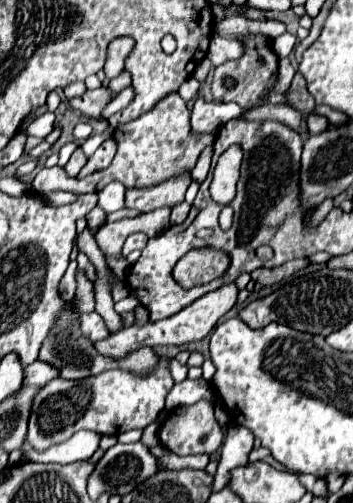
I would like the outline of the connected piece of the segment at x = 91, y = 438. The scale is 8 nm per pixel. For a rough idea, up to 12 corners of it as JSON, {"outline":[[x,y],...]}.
{"outline":[[81,430],[37,452],[25,440],[23,462],[73,464],[95,454],[101,434]]}

